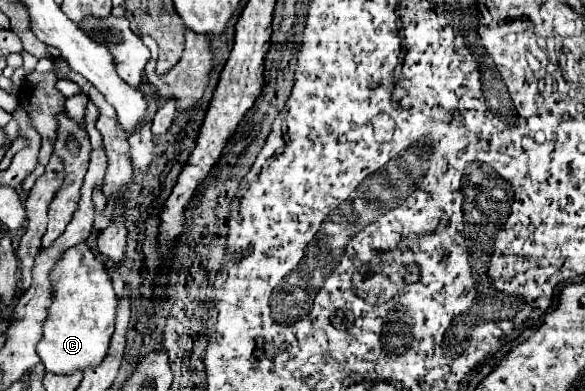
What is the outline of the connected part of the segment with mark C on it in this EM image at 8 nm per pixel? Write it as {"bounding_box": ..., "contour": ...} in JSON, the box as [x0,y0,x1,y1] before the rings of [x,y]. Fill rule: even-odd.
{"bounding_box":[36,243,118,375],"contour":[[[80,243],[64,253],[58,267],[52,271],[54,301],[48,309],[44,335],[36,345],[36,353],[48,373],[70,375],[88,367],[98,367],[108,353],[108,343],[114,333],[114,317],[118,297],[102,261],[94,257],[86,243]]]}

